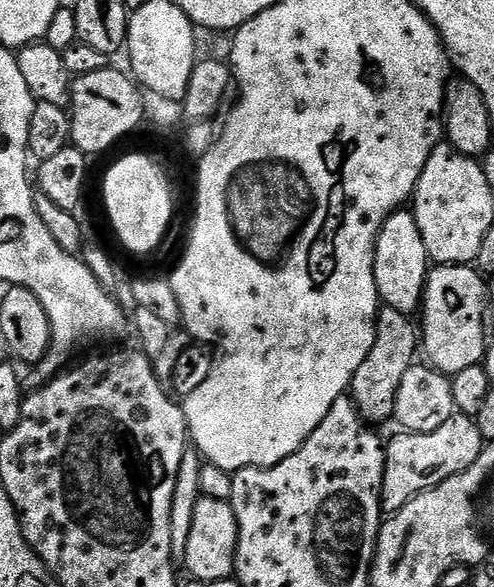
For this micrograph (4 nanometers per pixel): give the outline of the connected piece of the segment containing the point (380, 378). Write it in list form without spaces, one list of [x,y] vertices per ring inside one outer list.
[[[392,307],[381,308],[376,318],[374,347],[370,349],[370,353],[352,378],[351,398],[363,418],[374,425],[380,425],[380,422],[395,414],[398,387],[402,377],[414,365],[414,355],[416,351],[418,353],[420,337],[417,326],[415,329],[412,321],[409,316]]]

